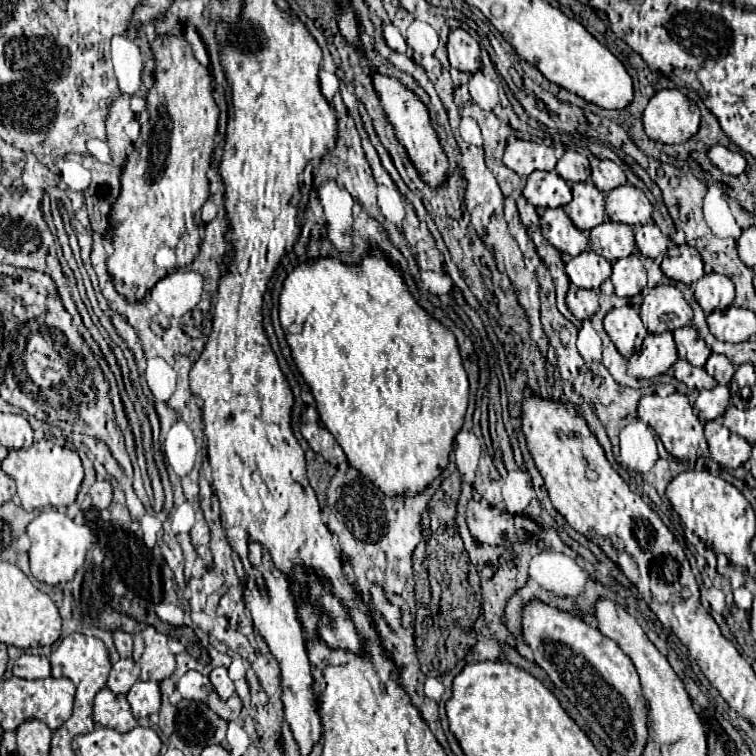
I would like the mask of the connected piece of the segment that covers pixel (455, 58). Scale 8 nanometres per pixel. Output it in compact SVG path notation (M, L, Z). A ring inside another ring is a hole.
M453 29L449 33L447 54L451 67L455 67L459 71L475 73L481 67L479 43L467 31L463 31L463 29Z

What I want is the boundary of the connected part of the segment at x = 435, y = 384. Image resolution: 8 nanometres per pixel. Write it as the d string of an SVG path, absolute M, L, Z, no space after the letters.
M371 251L363 259L363 263L355 267L345 265L337 259L317 259L317 261L309 261L295 267L283 283L283 291L279 297L279 319L285 331L287 343L291 347L295 365L301 371L305 383L311 387L311 393L317 401L317 411L321 415L321 421L337 439L337 443L343 447L349 465L355 467L363 477L367 477L375 487L379 487L387 497L407 497L407 495L415 497L423 493L423 489L427 489L427 485L435 477L439 477L441 471L447 467L455 435L459 433L465 419L465 411L467 411L469 383L461 363L455 335L415 303L407 285L403 283L401 273L383 257L381 251Z

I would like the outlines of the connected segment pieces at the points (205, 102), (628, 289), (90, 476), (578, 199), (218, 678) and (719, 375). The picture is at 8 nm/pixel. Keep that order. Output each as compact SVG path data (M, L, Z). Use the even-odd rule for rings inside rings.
M165 35L153 41L155 53L155 85L147 95L147 113L141 115L143 145L129 155L121 173L121 195L111 209L115 229L113 255L107 259L107 271L115 289L129 301L143 299L151 287L171 271L191 265L199 255L199 223L201 207L209 199L207 171L211 165L213 139L217 133L219 107L213 99L211 75L193 57L191 45L181 35Z
M629 255L629 257L613 263L611 281L615 287L615 295L629 299L629 297L639 295L645 289L647 271L637 255Z
M85 452L79 453L84 466L84 480L81 486L92 486L96 481L96 472L92 462L88 459Z
M573 183L573 199L563 209L581 231L589 231L605 221L605 195L591 183Z
M225 667L213 669L211 675L209 675L209 679L211 679L215 691L221 695L221 699L229 699L229 697L235 693L235 683L229 679Z
M711 353L711 357L705 363L705 371L713 379L717 379L719 385L729 385L731 383L731 377L735 373L735 369L729 363L729 359L725 359L725 355L717 355L717 353Z

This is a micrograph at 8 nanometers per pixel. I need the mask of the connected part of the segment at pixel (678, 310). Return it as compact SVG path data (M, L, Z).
M657 285L643 299L641 319L649 333L663 333L691 325L693 311L677 287Z

